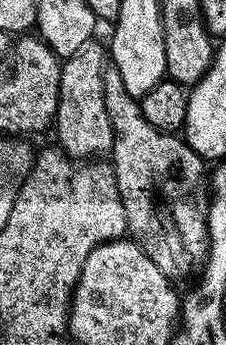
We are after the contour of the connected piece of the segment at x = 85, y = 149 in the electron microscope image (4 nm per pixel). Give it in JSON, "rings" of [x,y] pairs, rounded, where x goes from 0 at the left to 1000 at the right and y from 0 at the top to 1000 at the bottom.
{"rings":[[[407,113],[323,162],[274,180],[279,214],[261,243],[261,307],[243,325],[235,377],[261,394],[257,429],[319,461],[438,461],[500,417],[491,359],[465,322],[456,203],[482,177],[482,154],[438,113]]]}

